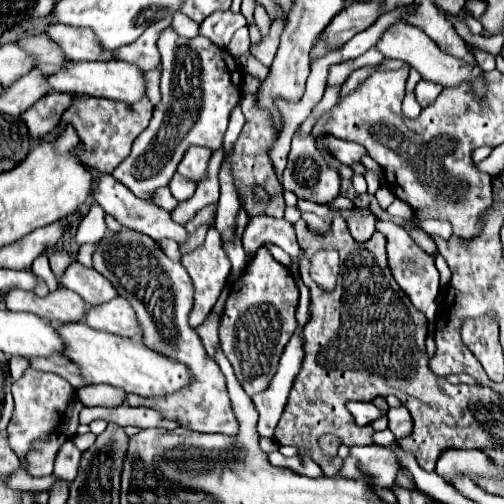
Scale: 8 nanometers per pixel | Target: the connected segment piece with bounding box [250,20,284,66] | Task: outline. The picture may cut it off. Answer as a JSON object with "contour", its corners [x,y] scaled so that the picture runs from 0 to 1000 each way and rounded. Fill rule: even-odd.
{"contour":[[[544,40],[544,44],[540,44],[540,56],[536,56],[536,67],[532,67],[528,75],[520,75],[516,87],[496,99],[496,103],[500,103],[516,123],[524,123],[528,131],[536,131],[536,123],[540,123],[544,111],[548,111],[560,60],[563,60],[563,40]]]}

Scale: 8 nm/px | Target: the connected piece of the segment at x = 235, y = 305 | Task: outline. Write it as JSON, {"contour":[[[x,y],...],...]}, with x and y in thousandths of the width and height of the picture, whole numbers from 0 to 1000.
{"contour":[[[516,492],[480,552],[464,560],[437,639],[440,694],[492,786],[528,774],[548,742],[563,687],[587,655],[587,607],[591,567],[571,532],[548,520],[528,492]]]}

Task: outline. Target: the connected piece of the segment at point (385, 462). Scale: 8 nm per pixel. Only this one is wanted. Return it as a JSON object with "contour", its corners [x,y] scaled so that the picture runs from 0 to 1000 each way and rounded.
{"contour":[[[702,885],[694,905],[683,913],[675,933],[679,948],[746,956],[762,968],[774,968],[794,929],[794,913],[770,885]]]}

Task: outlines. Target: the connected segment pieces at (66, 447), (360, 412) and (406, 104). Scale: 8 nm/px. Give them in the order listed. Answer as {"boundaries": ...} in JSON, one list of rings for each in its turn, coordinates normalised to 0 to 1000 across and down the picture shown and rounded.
{"boundaries":[[[[131,873],[115,897],[107,919],[107,935],[103,940],[111,948],[127,948],[135,956],[143,956],[155,940],[155,921],[159,921],[159,893],[143,881],[143,873]]],[[[694,798],[690,813],[698,817],[706,841],[714,841],[714,845],[726,845],[762,825],[762,817],[750,806],[742,806],[738,798]]],[[[821,183],[806,185],[798,202],[800,230],[812,236],[827,234],[835,224],[835,210],[823,196]]]]}

